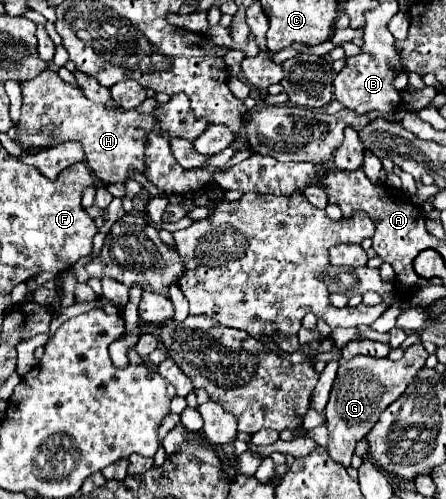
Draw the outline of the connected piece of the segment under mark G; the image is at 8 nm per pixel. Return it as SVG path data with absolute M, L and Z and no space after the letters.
M414 343L404 351L404 357L400 361L390 361L388 357L364 357L358 355L350 361L340 361L340 369L334 381L334 387L330 391L330 401L324 409L326 415L326 427L330 431L330 441L328 441L328 455L350 467L352 455L354 455L354 445L376 425L380 413L394 403L404 389L416 379L416 373L424 367L428 357L428 351L424 349L422 343Z

